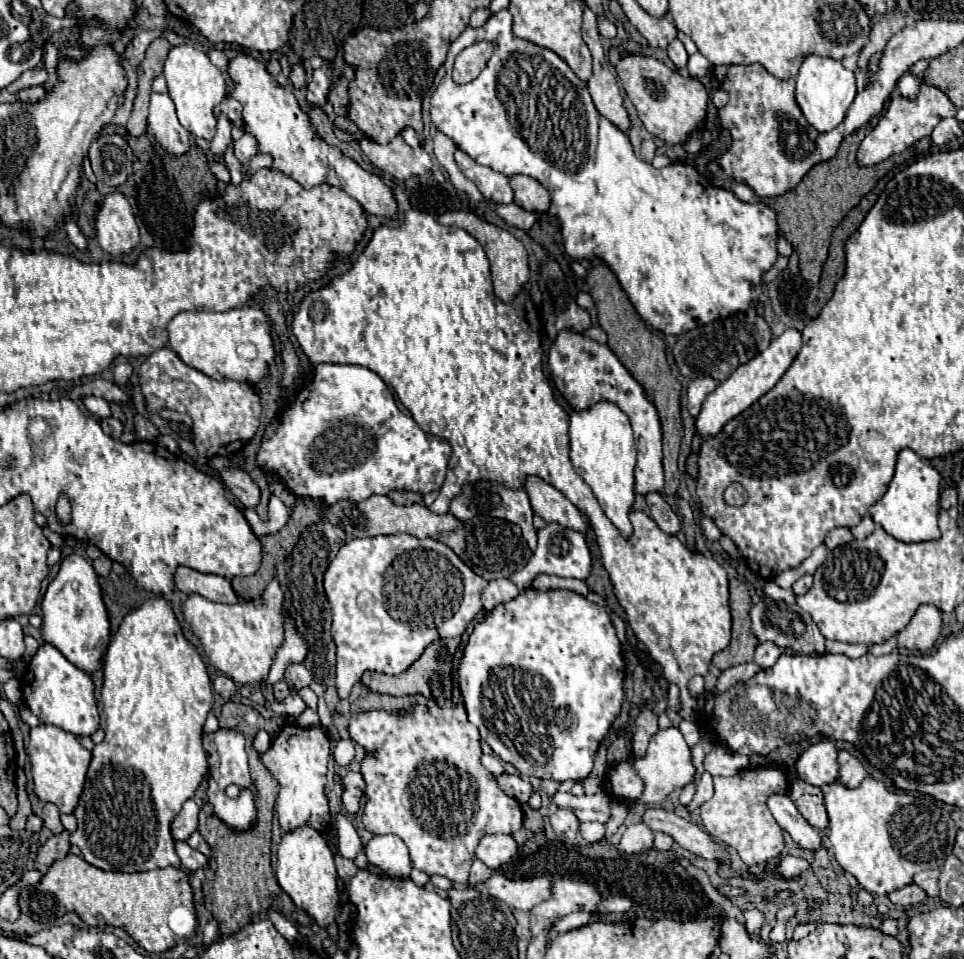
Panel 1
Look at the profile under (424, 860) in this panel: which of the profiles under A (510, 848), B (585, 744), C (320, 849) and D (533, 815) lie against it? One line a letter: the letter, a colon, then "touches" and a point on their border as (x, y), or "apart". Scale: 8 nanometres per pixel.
A: touches (489, 834)
B: touches (471, 722)
C: apart
D: touches (522, 815)

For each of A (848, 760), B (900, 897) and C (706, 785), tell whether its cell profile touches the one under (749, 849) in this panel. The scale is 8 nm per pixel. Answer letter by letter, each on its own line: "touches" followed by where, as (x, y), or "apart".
A: apart
B: apart
C: touches (713, 792)

